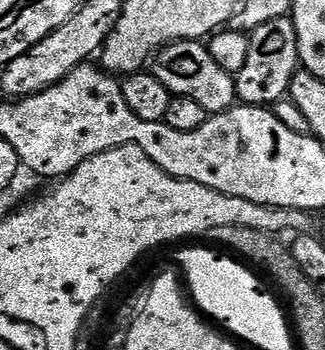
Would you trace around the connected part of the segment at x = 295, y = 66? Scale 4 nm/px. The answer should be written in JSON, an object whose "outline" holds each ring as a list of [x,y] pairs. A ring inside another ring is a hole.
{"outline":[[[292,17],[267,20],[249,34],[249,52],[247,64],[235,75],[237,97],[246,106],[272,107],[272,102],[284,99],[289,92],[291,80],[299,69],[299,48],[297,33]]]}

